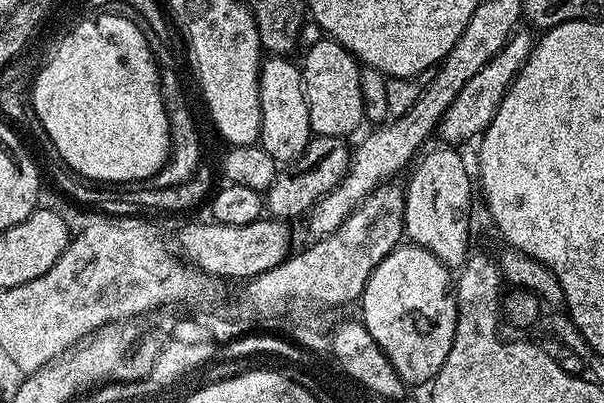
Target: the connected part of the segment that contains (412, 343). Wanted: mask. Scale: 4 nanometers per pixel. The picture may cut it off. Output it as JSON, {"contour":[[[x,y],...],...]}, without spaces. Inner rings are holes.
{"contour":[[[401,243],[378,267],[360,296],[358,308],[366,331],[382,347],[386,359],[398,371],[405,386],[427,386],[438,375],[456,334],[454,277],[430,251],[420,245]]]}

